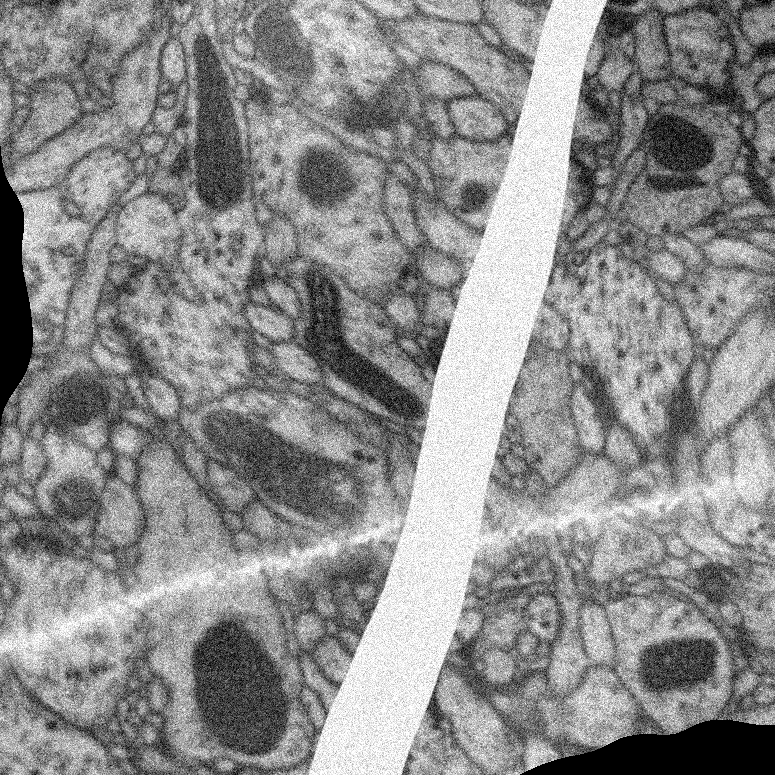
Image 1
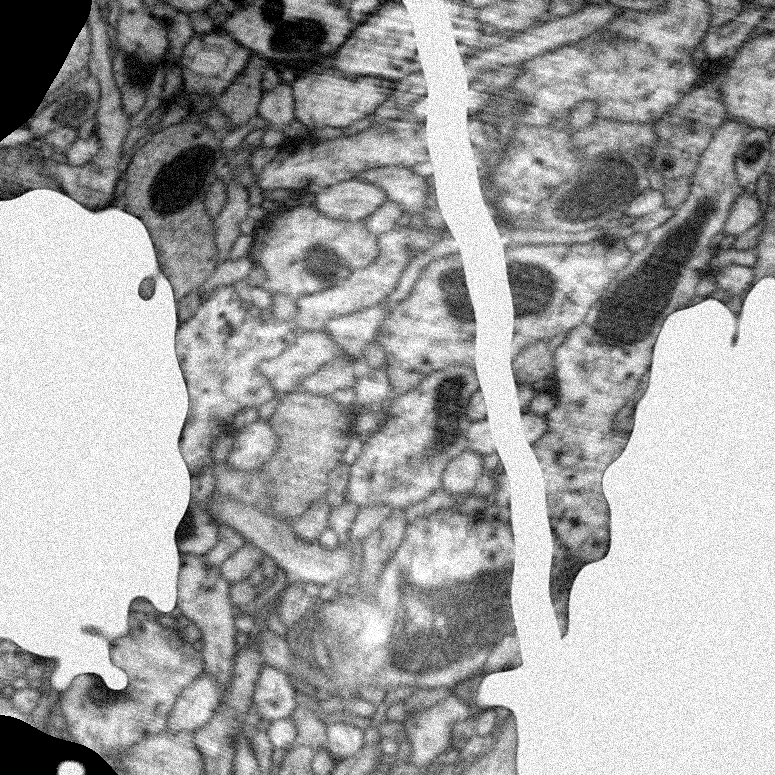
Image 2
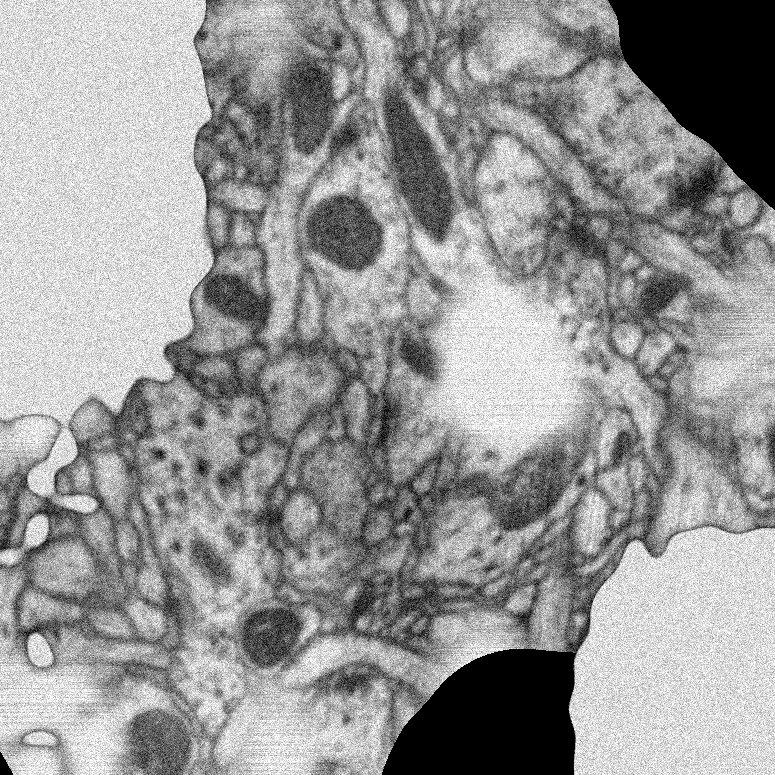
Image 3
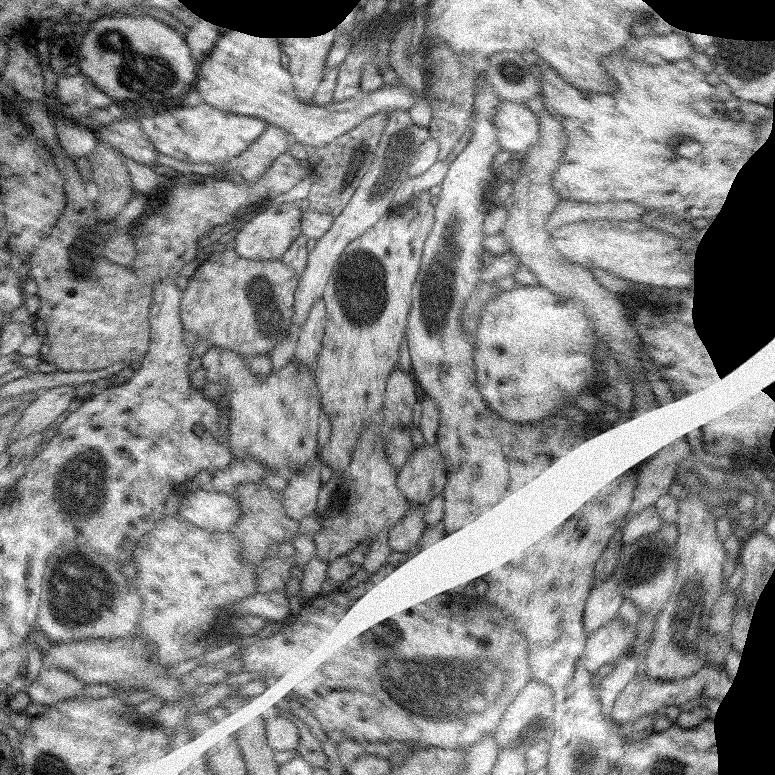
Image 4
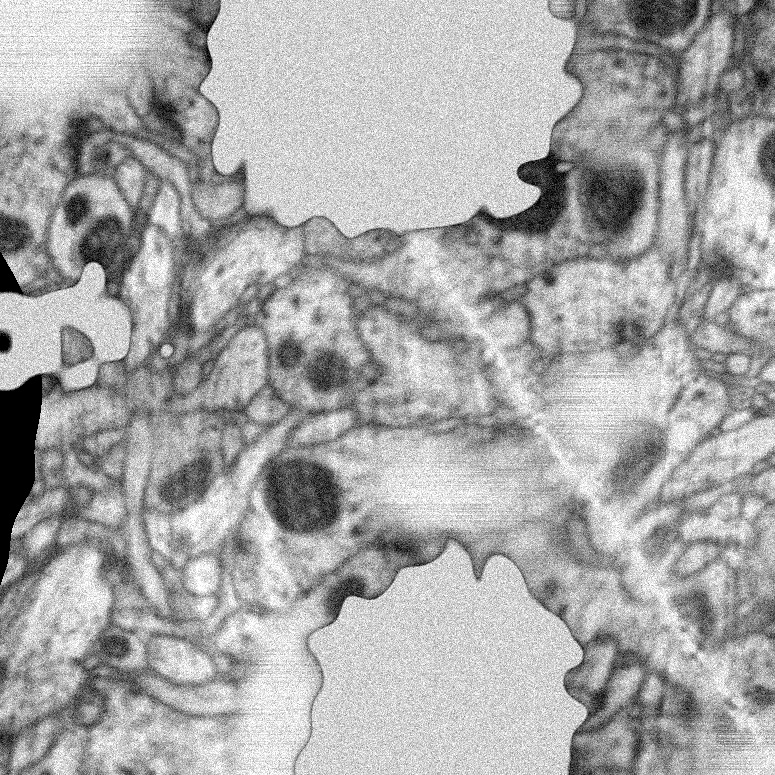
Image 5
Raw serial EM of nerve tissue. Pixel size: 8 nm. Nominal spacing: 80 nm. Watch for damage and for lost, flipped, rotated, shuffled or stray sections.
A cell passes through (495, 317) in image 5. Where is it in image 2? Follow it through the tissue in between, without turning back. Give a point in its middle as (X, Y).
(256, 443)

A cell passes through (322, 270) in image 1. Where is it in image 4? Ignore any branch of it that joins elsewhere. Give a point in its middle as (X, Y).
(367, 501)

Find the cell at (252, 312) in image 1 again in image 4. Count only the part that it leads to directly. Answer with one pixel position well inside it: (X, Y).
(425, 473)

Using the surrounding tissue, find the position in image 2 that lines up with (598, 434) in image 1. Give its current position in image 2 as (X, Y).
(222, 461)

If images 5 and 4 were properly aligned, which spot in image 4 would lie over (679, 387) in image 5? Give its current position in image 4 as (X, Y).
(321, 687)

